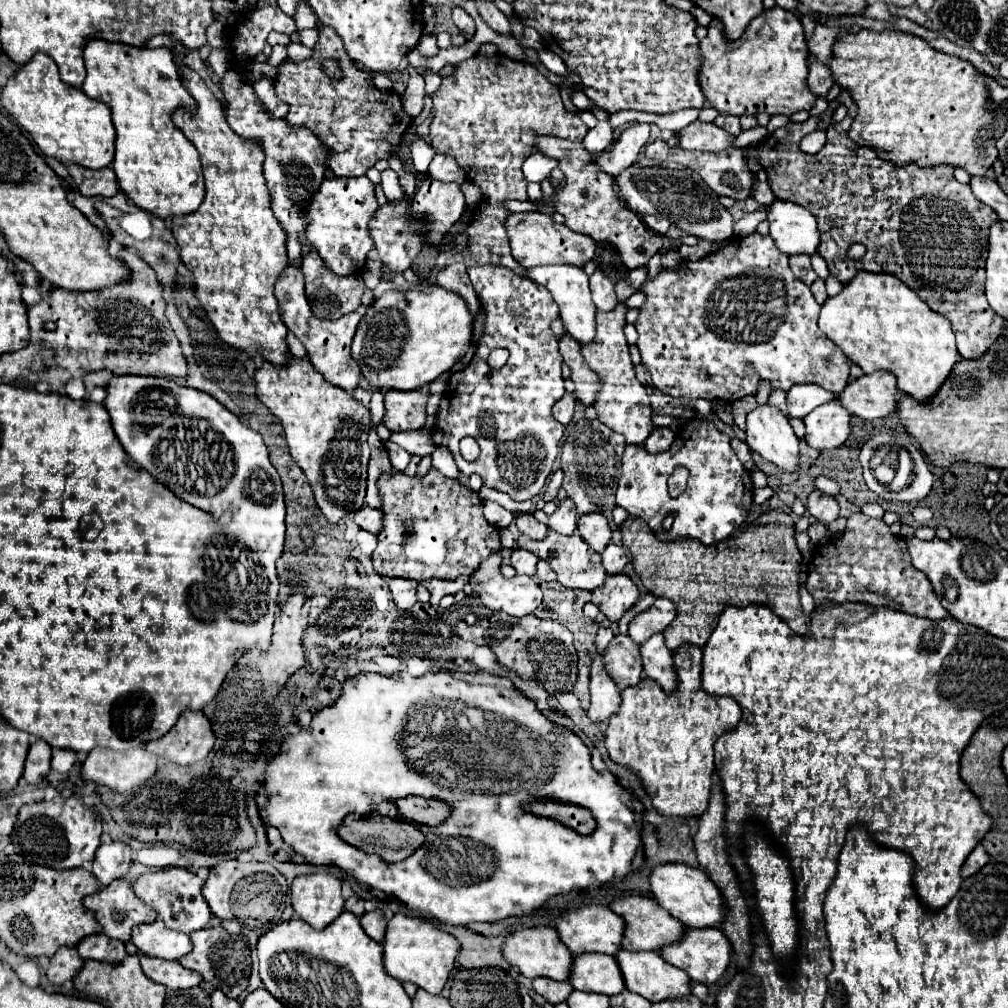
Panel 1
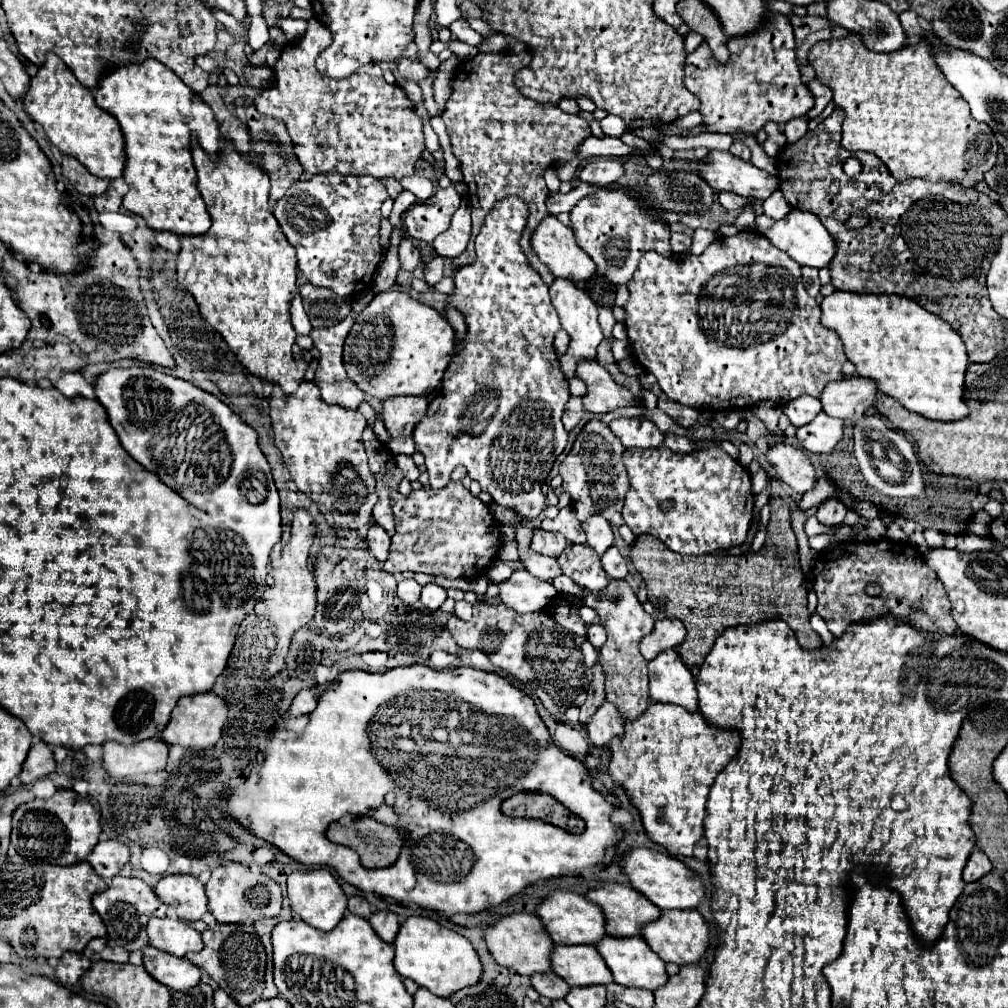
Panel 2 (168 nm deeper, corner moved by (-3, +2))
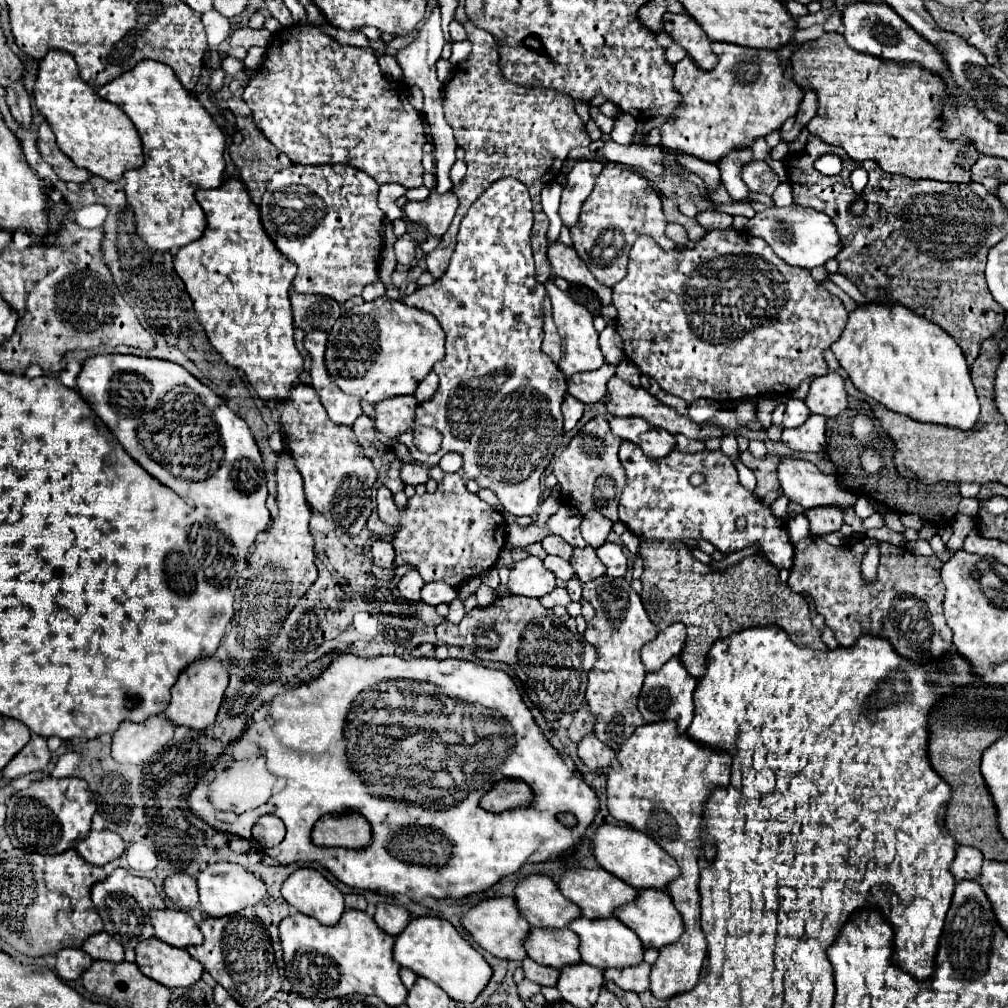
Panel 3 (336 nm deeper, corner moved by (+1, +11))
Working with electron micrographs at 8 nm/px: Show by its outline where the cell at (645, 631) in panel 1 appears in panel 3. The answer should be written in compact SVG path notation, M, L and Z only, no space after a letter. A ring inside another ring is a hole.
M671 624L669 628L661 630L657 640L651 644L645 644L641 650L641 660L647 672L657 672L665 662L671 658L677 658L685 644L685 626L683 624Z

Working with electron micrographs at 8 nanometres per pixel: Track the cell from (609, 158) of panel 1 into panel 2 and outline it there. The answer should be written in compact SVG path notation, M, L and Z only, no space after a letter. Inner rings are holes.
M597 157L591 159L583 169L581 169L581 181L595 183L595 185L611 185L617 183L617 179L625 173L625 165L617 157Z

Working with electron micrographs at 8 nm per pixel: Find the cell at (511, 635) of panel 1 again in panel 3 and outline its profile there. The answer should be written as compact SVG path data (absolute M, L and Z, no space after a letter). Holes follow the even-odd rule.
M505 596L497 598L495 604L485 610L471 610L457 626L443 620L435 630L437 638L449 646L471 646L479 660L509 664L521 680L525 694L539 708L547 722L559 720L561 714L573 714L583 704L583 688L587 686L587 672L591 664L595 664L595 648L591 648L591 644L583 640L583 636L577 632L575 618L571 618L563 606L543 608L537 598Z

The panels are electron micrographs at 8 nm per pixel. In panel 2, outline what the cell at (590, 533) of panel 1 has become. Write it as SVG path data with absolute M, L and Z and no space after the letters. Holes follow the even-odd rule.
M589 517L583 521L583 531L587 535L587 545L603 555L613 545L613 529L603 517Z

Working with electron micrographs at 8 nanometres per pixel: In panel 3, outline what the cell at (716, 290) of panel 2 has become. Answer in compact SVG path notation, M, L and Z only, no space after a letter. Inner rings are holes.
M711 230L707 236L695 244L693 250L671 250L665 252L659 248L655 240L649 236L641 236L629 254L629 274L625 280L613 286L613 300L611 304L617 308L615 318L615 330L623 338L623 350L625 356L629 354L629 360L639 368L641 374L647 374L649 378L657 380L663 390L667 390L673 396L679 396L687 402L693 402L697 398L709 398L709 400L741 400L741 398L757 398L763 394L789 394L799 388L803 380L813 380L817 376L823 376L829 372L827 362L823 358L825 350L831 348L831 344L841 336L845 322L847 322L847 310L843 308L843 302L833 296L829 290L823 288L821 282L813 280L809 270L803 268L791 268L789 264L783 264L771 248L767 248L765 240L759 240L755 236L747 236L747 232L741 230Z

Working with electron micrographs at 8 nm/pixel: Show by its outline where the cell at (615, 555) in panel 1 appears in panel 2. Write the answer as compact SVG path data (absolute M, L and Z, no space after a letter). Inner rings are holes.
M613 545L609 547L603 557L601 557L601 563L603 563L603 569L605 573L611 577L611 579L625 579L627 575L627 561L621 557L619 549Z

